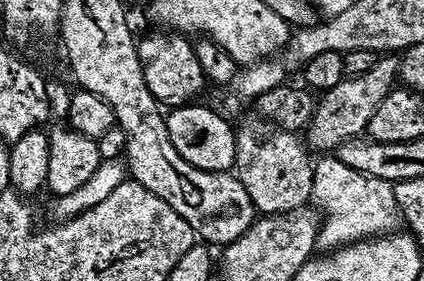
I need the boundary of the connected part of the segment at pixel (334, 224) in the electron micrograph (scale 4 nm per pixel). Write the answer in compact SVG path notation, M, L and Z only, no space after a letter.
M324 157L317 162L315 171L315 183L312 190L313 202L321 211L324 222L321 222L317 250L322 253L330 253L332 249L352 243L360 239L373 238L380 230L382 233L392 233L398 225L401 226L402 216L397 205L397 199L392 199L394 193L390 193L390 199L378 201L370 199L372 191L368 183L364 181L364 174L352 170L343 165L338 157Z

